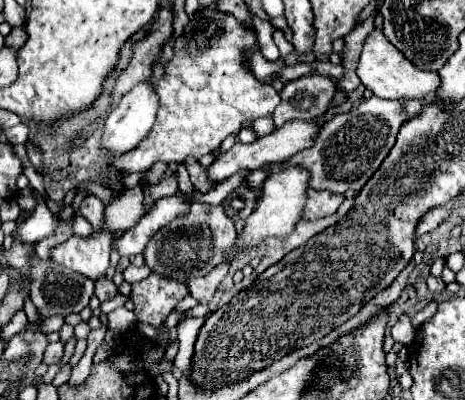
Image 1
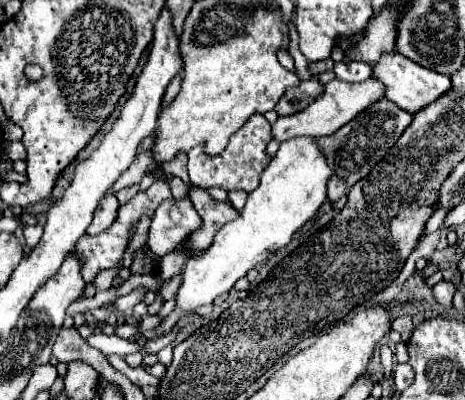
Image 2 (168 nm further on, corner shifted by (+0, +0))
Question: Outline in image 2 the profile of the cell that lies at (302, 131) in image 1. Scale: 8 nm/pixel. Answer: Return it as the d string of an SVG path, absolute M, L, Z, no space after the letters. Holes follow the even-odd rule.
M369 76L363 82L345 82L345 80L331 80L325 86L325 92L313 102L309 104L305 110L293 114L293 116L285 116L279 118L273 124L273 136L283 142L283 140L291 140L293 136L329 136L335 130L339 130L343 124L351 122L355 116L359 116L363 110L367 110L371 104L379 102L385 98L385 84L381 80L377 80L375 76Z

